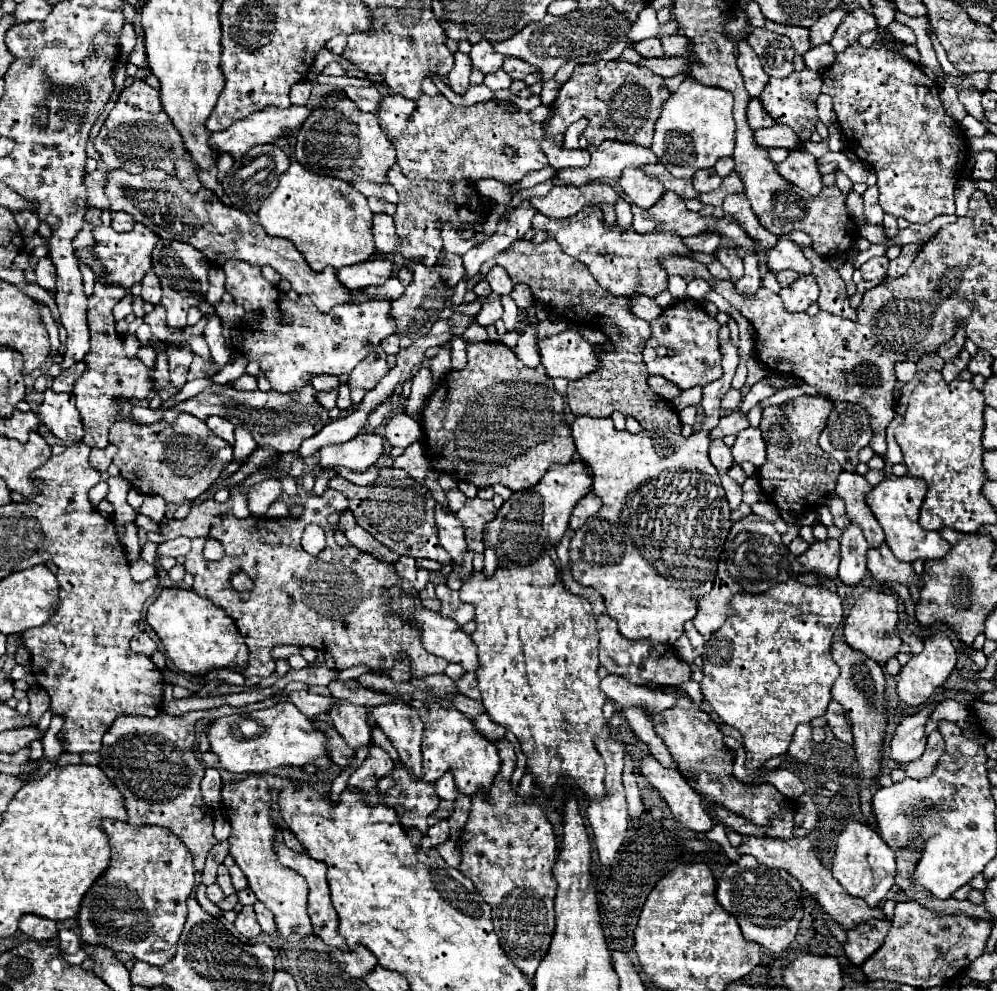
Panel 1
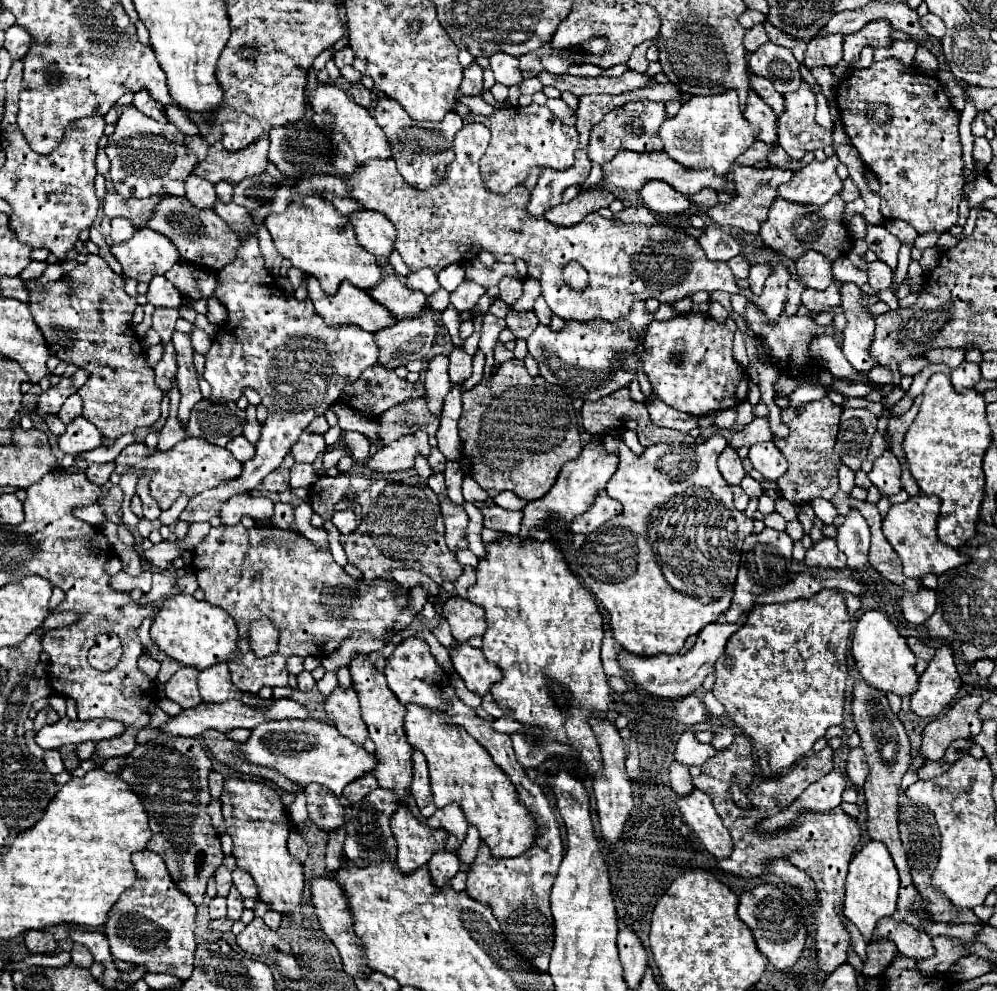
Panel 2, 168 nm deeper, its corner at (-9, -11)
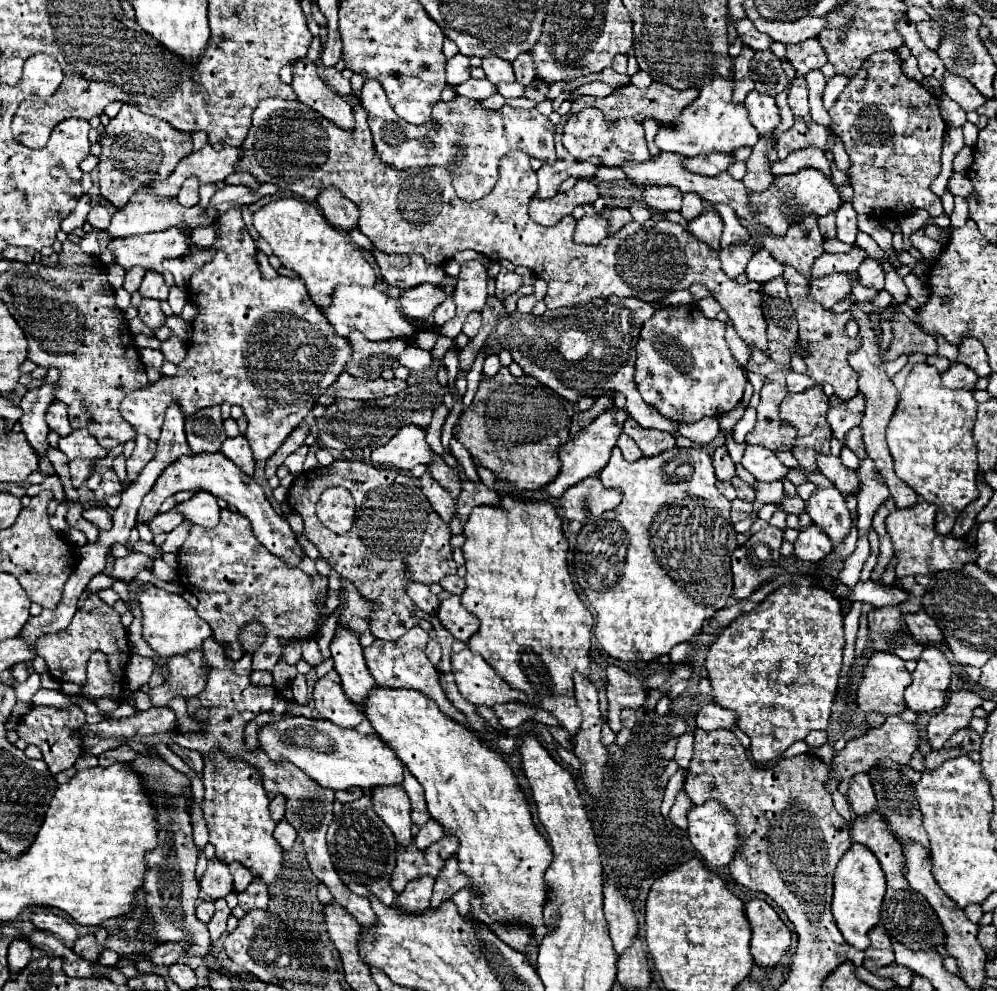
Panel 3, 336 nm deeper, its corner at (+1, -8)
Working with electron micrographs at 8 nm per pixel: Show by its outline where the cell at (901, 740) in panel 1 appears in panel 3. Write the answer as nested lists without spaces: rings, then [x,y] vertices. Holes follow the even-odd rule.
[[[957,690],[951,694],[951,700],[947,706],[937,712],[929,724],[927,724],[927,740],[933,750],[939,750],[951,734],[957,730],[969,726],[969,720],[973,718],[973,710],[981,706],[981,696],[969,690]]]

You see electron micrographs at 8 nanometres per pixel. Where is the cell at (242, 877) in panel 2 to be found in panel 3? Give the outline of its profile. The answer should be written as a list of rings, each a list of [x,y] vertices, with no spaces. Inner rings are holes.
[[[231,862],[229,870],[231,870],[231,876],[233,876],[233,888],[235,888],[235,892],[241,892],[241,890],[245,890],[251,884],[253,878],[251,878],[249,870],[245,870],[239,862]]]

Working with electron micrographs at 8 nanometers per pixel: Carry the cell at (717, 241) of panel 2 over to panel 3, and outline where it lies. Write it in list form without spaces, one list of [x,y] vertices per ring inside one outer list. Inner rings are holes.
[[[703,212],[695,220],[689,222],[687,228],[697,240],[709,244],[713,250],[721,250],[721,232],[723,232],[723,222],[717,212]]]

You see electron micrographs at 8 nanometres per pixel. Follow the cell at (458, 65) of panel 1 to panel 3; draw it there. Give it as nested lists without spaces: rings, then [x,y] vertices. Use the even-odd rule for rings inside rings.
[[[457,54],[447,60],[447,82],[451,86],[457,86],[469,78],[471,78],[471,64],[467,56]]]

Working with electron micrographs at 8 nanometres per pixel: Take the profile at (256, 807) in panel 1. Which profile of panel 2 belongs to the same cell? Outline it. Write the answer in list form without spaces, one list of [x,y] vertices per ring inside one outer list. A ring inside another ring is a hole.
[[[233,777],[225,779],[223,793],[221,793],[221,809],[223,809],[227,835],[233,839],[233,857],[237,859],[237,867],[253,875],[257,889],[259,889],[259,899],[263,899],[263,903],[267,903],[271,909],[283,915],[289,915],[291,909],[301,905],[303,867],[301,867],[301,861],[291,857],[287,851],[287,835],[291,831],[291,821],[289,821],[285,805],[281,803],[277,789],[265,783],[257,783],[257,781],[243,781],[243,779],[233,779]]]

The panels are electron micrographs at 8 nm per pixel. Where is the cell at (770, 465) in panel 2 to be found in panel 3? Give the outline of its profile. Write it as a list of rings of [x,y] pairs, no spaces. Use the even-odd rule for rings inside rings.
[[[749,446],[745,448],[743,460],[741,460],[743,468],[749,470],[759,482],[773,482],[773,480],[783,480],[785,482],[785,494],[787,496],[797,496],[795,484],[791,484],[785,478],[787,466],[781,464],[781,460],[777,458],[777,454],[769,448],[761,448],[761,446]]]

